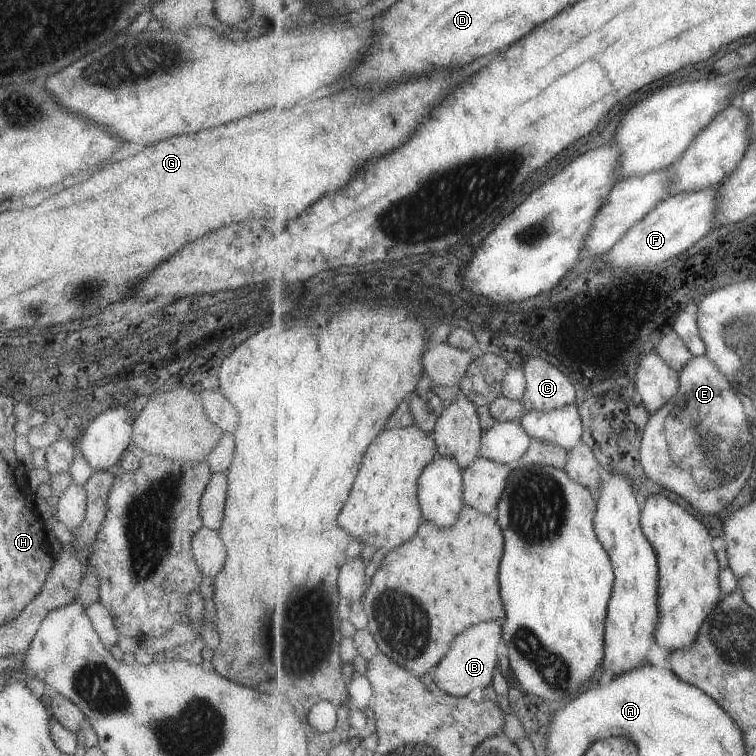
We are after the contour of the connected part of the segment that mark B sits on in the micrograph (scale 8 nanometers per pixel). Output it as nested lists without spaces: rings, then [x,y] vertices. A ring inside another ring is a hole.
[[[483,621],[483,624],[470,626],[463,634],[460,634],[453,642],[448,656],[436,666],[433,676],[436,685],[445,693],[467,697],[476,696],[479,690],[493,684],[497,673],[497,662],[499,662],[497,648],[504,640],[502,625],[495,621]]]

